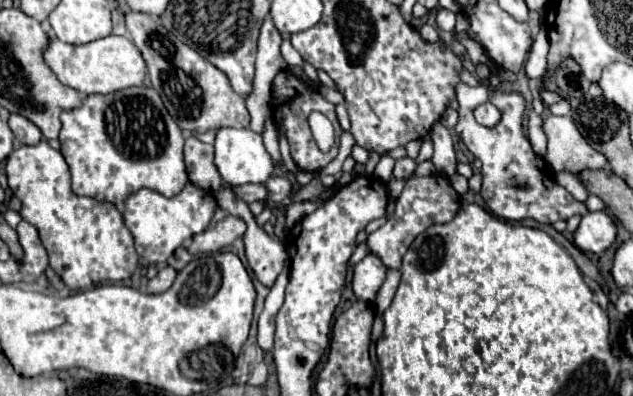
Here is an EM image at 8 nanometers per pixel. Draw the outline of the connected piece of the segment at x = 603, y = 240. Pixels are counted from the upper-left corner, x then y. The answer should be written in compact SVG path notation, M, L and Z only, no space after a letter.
M588 211L572 237L578 249L602 253L616 239L616 225L604 211Z

